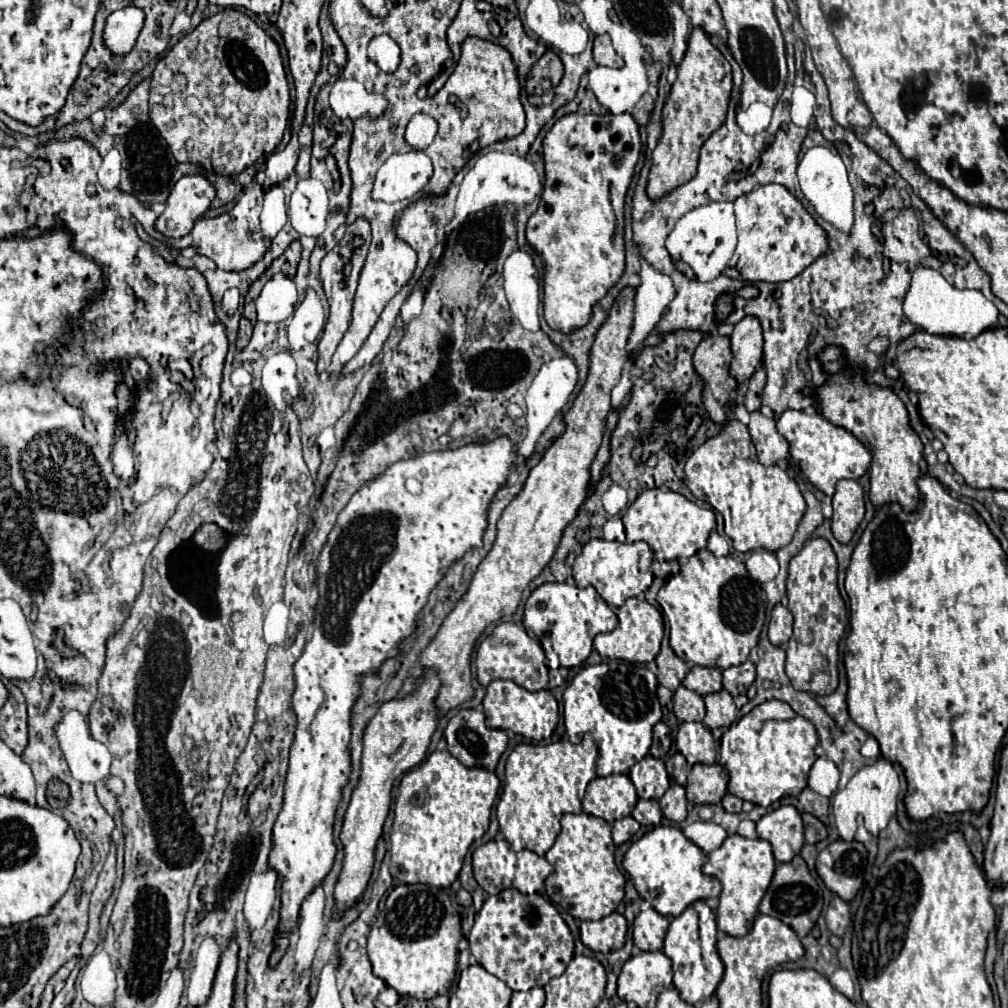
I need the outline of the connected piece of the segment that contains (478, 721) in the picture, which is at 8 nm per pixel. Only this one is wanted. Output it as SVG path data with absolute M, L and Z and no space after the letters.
M463 709L457 715L453 715L443 735L447 739L447 751L465 767L481 767L487 771L495 771L499 757L507 749L507 733L501 729L489 729L485 725L485 715L475 709Z

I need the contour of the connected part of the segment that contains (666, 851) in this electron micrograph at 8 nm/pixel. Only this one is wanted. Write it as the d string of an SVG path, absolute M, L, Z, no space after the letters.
M661 825L631 843L623 857L623 867L631 875L639 895L655 911L665 917L677 917L693 901L717 897L721 893L721 883L715 877L703 875L701 867L705 861L707 855L693 841L689 841L679 827Z

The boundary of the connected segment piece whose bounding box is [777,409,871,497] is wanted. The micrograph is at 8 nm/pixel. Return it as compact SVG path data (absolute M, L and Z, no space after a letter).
M785 411L777 419L777 431L789 443L789 455L795 465L799 465L801 473L827 497L835 493L835 483L839 479L859 479L871 463L869 449L847 429L833 425L819 413L805 411Z

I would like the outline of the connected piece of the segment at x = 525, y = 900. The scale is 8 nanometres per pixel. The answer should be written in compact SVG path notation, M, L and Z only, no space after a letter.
M515 889L501 891L499 895L493 895L483 903L467 939L473 957L491 975L505 981L513 991L529 991L533 987L543 987L553 977L559 977L567 969L567 963L571 961L573 949L575 949L575 939L573 939L567 923L559 915L559 911L555 909L555 905L549 903L539 893L525 895L525 893L519 893Z

